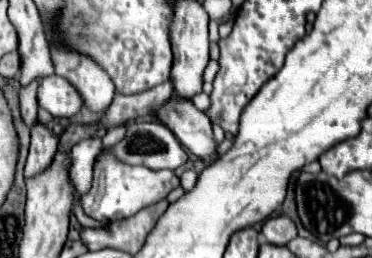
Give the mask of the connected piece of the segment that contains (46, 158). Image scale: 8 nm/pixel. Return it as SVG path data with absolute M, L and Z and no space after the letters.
M34 124L30 154L28 154L28 160L24 166L24 178L28 180L28 178L44 172L46 168L50 168L56 152L58 152L58 138L54 136L54 132L50 132L42 124Z

